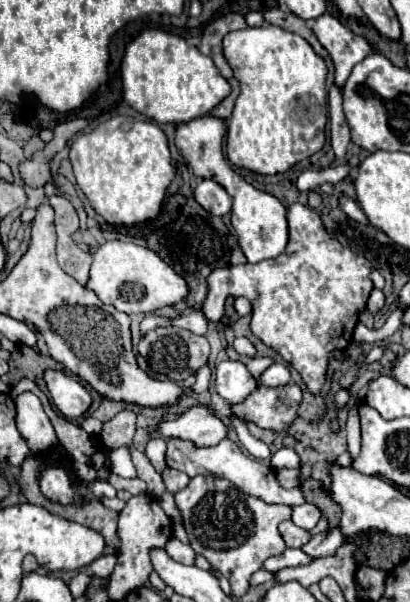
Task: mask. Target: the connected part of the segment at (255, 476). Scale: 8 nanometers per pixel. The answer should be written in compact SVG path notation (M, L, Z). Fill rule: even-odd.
M179 438L171 439L167 443L165 460L169 468L177 469L187 473L190 478L197 475L217 475L217 477L225 477L227 481L231 481L237 489L245 491L247 495L259 497L265 503L281 503L281 505L289 505L289 507L297 507L305 503L305 497L301 493L299 487L293 489L283 489L277 483L275 471L267 465L263 465L261 461L257 461L251 455L243 455L241 449L231 441L231 439L223 439L217 447L196 447L191 441L181 440ZM191 461L193 463L191 463ZM199 465L199 467L197 467Z

